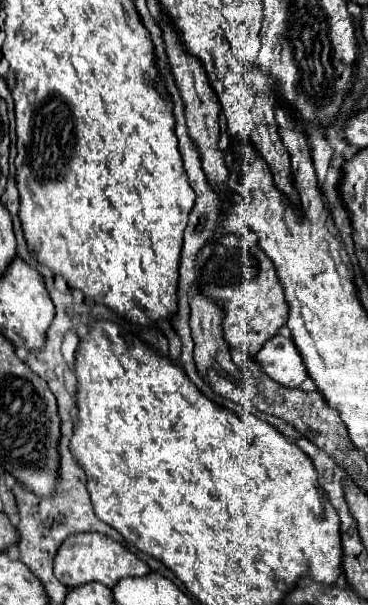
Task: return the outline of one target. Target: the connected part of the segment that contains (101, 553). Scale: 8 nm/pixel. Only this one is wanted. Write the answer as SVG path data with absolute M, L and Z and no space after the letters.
M75 533L69 535L55 555L55 577L67 587L79 587L85 583L105 583L107 587L115 587L125 577L145 577L151 569L137 559L127 547L121 543L101 535L101 533Z

